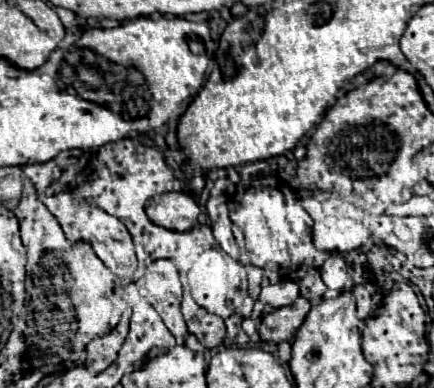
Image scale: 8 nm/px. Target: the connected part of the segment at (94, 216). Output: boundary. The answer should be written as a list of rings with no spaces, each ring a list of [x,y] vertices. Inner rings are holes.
[[[58,194],[52,196],[48,200],[50,204],[50,212],[52,216],[60,222],[60,228],[64,232],[64,236],[70,242],[76,240],[88,240],[88,244],[92,246],[92,252],[106,264],[106,268],[110,272],[114,272],[120,278],[132,278],[134,270],[136,270],[136,256],[134,256],[134,246],[132,240],[126,232],[126,228],[122,226],[122,222],[114,216],[106,216],[104,212],[92,212],[92,210],[76,210],[74,208],[74,198],[72,194]]]

